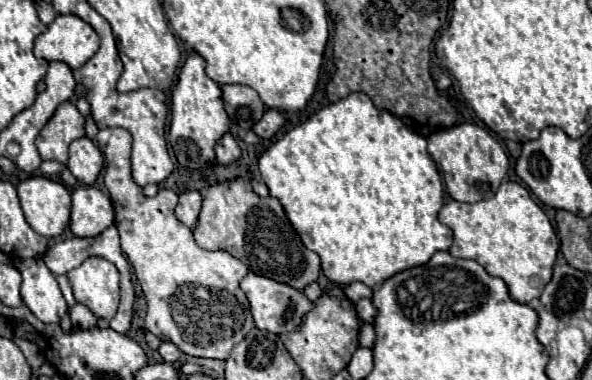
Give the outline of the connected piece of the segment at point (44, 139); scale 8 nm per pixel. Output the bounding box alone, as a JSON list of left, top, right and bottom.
[37,103,85,163]

